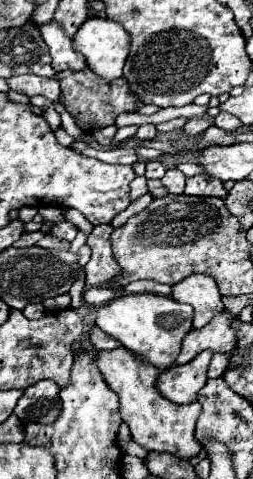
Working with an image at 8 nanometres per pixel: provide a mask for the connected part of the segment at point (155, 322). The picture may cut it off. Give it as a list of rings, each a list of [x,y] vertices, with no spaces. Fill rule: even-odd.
[[[139,293],[123,295],[97,311],[97,325],[115,337],[123,347],[131,349],[143,361],[153,363],[159,371],[175,365],[183,337],[193,329],[193,309],[187,303],[179,303],[173,297]]]

